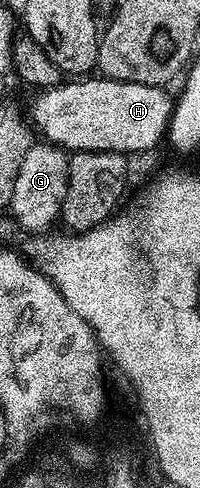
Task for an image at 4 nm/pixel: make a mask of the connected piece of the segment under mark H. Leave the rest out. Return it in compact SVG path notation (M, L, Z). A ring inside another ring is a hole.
M82 77L77 81L63 81L56 87L48 87L37 92L34 104L28 111L28 119L33 130L45 142L53 143L67 153L76 151L120 151L133 156L133 151L150 151L164 139L170 118L174 112L175 100L170 97L165 86L153 87L139 83L125 83L105 77Z

